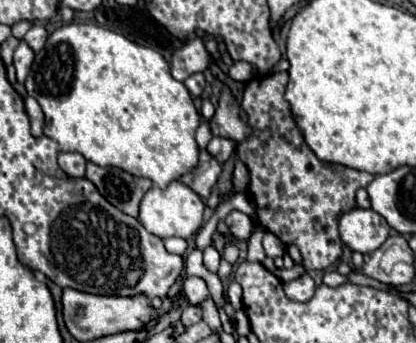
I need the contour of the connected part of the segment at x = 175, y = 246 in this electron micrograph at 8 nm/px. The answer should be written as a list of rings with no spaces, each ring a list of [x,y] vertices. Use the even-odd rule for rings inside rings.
[[[180,237],[164,239],[164,245],[166,245],[166,249],[168,249],[170,253],[176,253],[176,255],[184,255],[184,253],[186,253],[186,247],[188,247],[188,243],[186,243],[184,239],[180,239]]]

